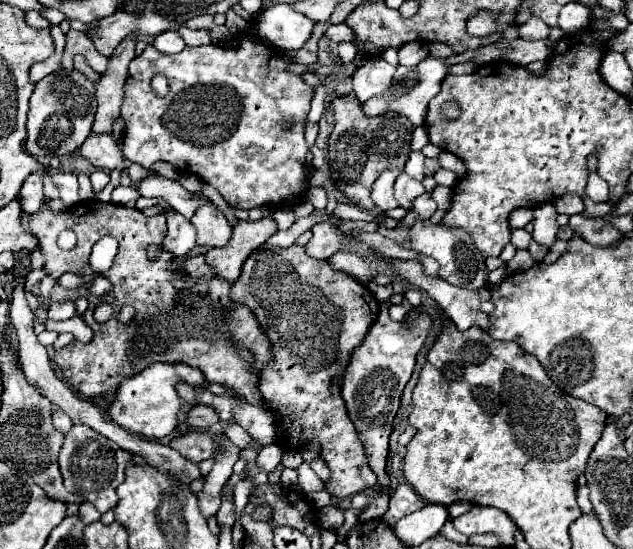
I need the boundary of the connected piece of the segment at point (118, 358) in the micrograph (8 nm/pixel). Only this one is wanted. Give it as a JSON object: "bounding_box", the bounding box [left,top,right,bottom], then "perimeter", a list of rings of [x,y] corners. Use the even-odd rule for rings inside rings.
{"bounding_box":[29,200,271,408],"perimeter":[[[89,200],[57,214],[49,206],[41,206],[39,212],[29,216],[29,228],[31,234],[39,240],[45,274],[49,274],[53,280],[59,280],[65,272],[77,272],[85,278],[85,284],[73,292],[63,288],[61,284],[55,284],[49,294],[51,300],[77,300],[81,296],[89,300],[89,308],[85,310],[83,320],[93,328],[95,338],[89,344],[73,340],[69,346],[61,348],[55,354],[55,364],[59,366],[71,388],[91,398],[115,390],[123,378],[139,374],[149,364],[183,362],[199,368],[209,382],[219,382],[237,390],[249,404],[267,408],[257,388],[257,372],[271,358],[269,342],[261,332],[261,326],[257,324],[253,312],[249,314],[249,308],[231,302],[231,284],[221,278],[195,280],[191,276],[185,276],[185,272],[175,270],[175,260],[169,252],[159,252],[153,260],[147,256],[147,248],[161,246],[167,234],[167,222],[163,214],[147,218],[137,208]],[[63,230],[73,230],[77,234],[77,246],[71,252],[57,248],[57,236]],[[105,234],[117,238],[119,254],[115,256],[113,266],[105,272],[105,278],[113,282],[113,292],[97,298],[87,290],[87,282],[97,276],[89,266],[89,256],[93,244]],[[101,302],[107,302],[115,308],[109,322],[103,324],[95,322],[93,318],[93,312]],[[123,306],[133,306],[137,310],[137,316],[129,326],[121,326],[117,322],[117,314]],[[233,328],[239,328],[239,336],[233,332]],[[233,346],[251,350],[255,354],[255,362],[247,364],[245,360],[241,360],[235,354]]]}

